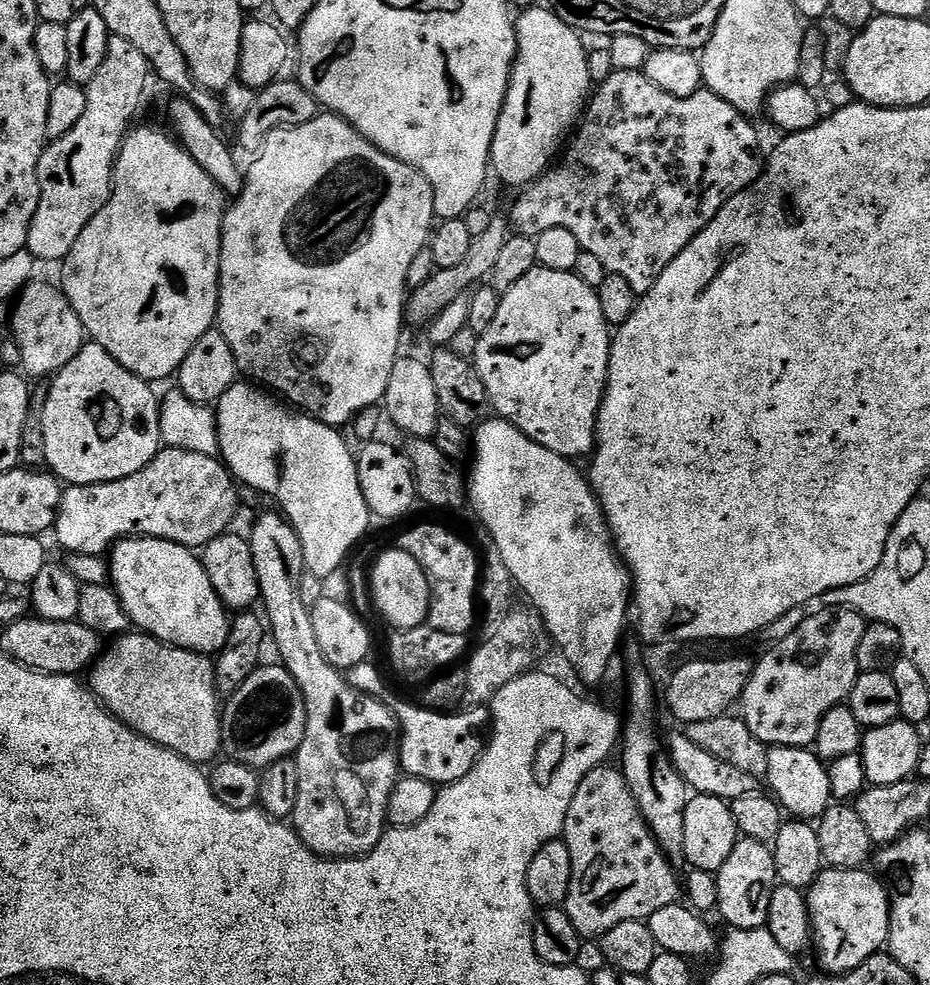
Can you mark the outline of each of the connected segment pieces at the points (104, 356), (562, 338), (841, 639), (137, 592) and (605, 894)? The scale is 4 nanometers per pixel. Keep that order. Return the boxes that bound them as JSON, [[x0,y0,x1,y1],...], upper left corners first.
[[40,343,160,486],[474,266,610,457],[738,607,866,748],[110,536,230,654],[562,767,682,938]]

